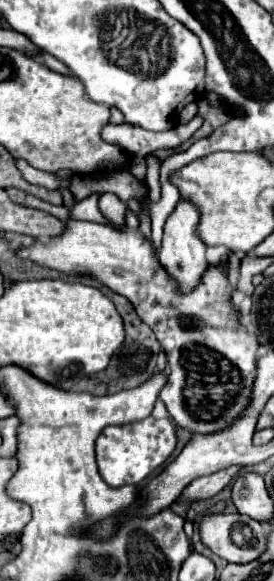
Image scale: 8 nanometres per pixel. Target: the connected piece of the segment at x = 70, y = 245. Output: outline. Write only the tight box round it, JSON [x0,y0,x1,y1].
[16,220,258,434]

